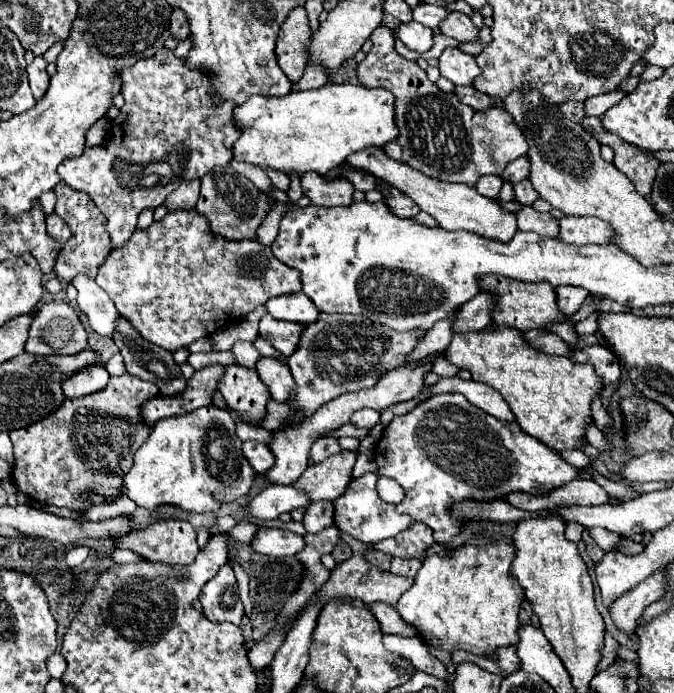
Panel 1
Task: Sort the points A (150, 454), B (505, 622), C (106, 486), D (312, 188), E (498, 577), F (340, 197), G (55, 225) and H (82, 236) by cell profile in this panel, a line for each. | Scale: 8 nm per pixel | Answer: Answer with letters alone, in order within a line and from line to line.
A
B E
C
D F
G
H

